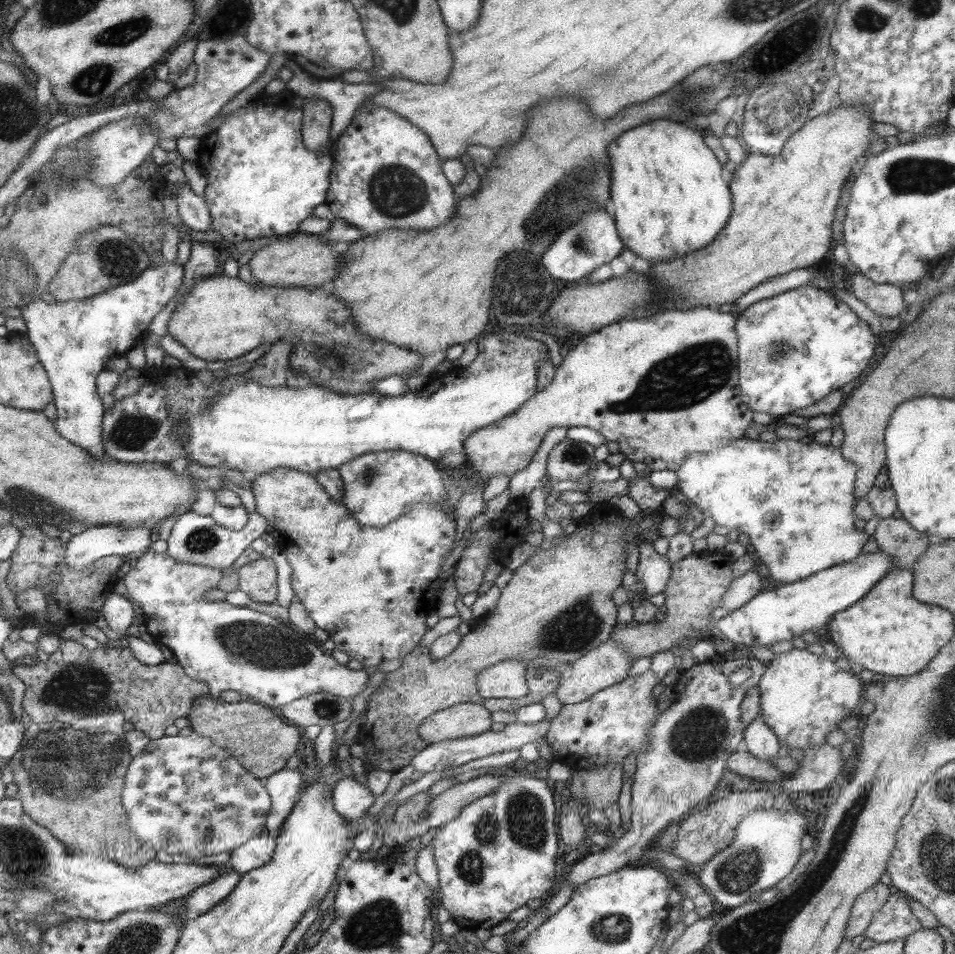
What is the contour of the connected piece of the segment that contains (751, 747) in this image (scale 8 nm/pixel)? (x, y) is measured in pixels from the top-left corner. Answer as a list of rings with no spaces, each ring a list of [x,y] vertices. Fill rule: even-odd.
[[[757,717],[746,726],[744,742],[746,752],[749,752],[749,755],[756,760],[770,763],[769,759],[778,756],[778,739],[760,717]]]

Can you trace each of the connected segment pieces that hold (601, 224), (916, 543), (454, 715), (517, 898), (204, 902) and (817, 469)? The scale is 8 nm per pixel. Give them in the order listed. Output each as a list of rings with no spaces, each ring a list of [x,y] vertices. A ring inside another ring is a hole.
[[[590,208],[586,214],[581,214],[580,218],[560,232],[552,243],[541,256],[542,266],[552,280],[561,285],[579,282],[579,278],[591,274],[595,268],[599,268],[599,264],[606,264],[613,258],[618,258],[617,254],[624,248],[624,243],[616,232],[615,221],[604,208]]]
[[[894,517],[879,519],[872,534],[878,552],[888,553],[892,567],[911,570],[915,558],[927,548],[927,536]]]
[[[461,703],[435,712],[425,719],[419,727],[419,737],[427,746],[441,740],[459,740],[487,732],[491,727],[490,712],[481,704]]]
[[[518,774],[505,777],[503,783],[497,785],[491,793],[466,804],[456,818],[435,828],[428,835],[439,883],[436,904],[449,912],[450,919],[459,929],[490,930],[505,920],[509,912],[526,904],[527,900],[539,899],[553,884],[557,858],[555,806],[551,790],[541,779],[525,778]]]
[[[221,872],[213,882],[201,884],[191,894],[186,896],[185,911],[195,910],[199,914],[207,912],[211,907],[221,902],[230,894],[235,884],[237,884],[240,873],[238,872]]]
[[[737,439],[727,446],[716,449],[714,452],[694,453],[684,460],[683,464],[675,471],[676,475],[676,489],[678,489],[683,496],[689,498],[691,505],[695,505],[701,512],[712,518],[714,524],[717,526],[725,526],[728,531],[737,530],[741,534],[747,534],[751,546],[755,550],[756,556],[760,562],[766,566],[768,574],[773,580],[782,583],[792,583],[811,575],[816,572],[824,571],[825,569],[835,567],[841,563],[849,563],[857,558],[863,546],[863,531],[855,530],[853,528],[853,495],[855,494],[856,472],[857,465],[852,461],[846,461],[840,448],[833,447],[830,444],[822,445],[811,441],[811,443],[801,443],[789,439],[776,439],[773,442],[765,442],[761,440],[745,440]]]

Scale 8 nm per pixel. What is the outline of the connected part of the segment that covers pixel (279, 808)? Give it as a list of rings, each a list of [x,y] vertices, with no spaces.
[[[295,764],[286,766],[269,775],[265,780],[269,796],[272,796],[272,811],[268,812],[264,824],[265,834],[275,838],[281,831],[285,818],[291,813],[293,805],[299,800],[301,774]]]

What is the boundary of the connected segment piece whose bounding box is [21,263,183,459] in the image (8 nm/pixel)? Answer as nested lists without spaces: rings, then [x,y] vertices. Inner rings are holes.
[[[164,263],[158,267],[149,266],[141,275],[129,284],[122,284],[107,292],[83,300],[65,303],[45,302],[41,298],[23,306],[23,319],[27,321],[26,332],[30,342],[35,345],[38,356],[49,374],[54,390],[54,404],[57,406],[57,418],[54,421],[57,432],[67,440],[85,448],[96,457],[105,456],[104,418],[105,403],[97,391],[97,379],[108,368],[113,357],[125,355],[135,345],[142,344],[151,319],[171,300],[181,286],[183,270],[181,265]]]

